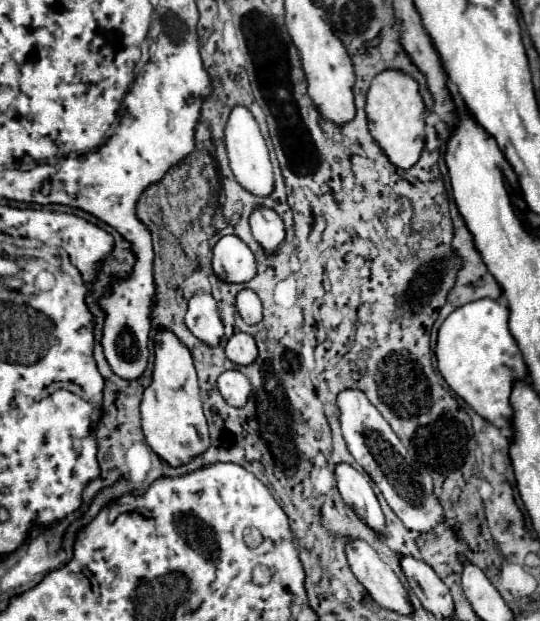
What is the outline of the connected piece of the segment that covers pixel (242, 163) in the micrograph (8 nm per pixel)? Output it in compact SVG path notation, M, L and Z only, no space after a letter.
M236 105L230 111L230 117L224 129L224 143L226 143L226 153L230 159L230 169L236 181L254 195L262 195L262 197L270 195L274 191L274 173L268 159L268 147L258 129L258 123L254 121L252 113L244 105Z

